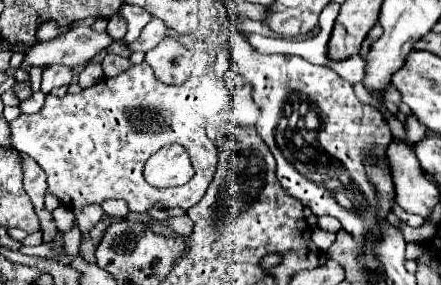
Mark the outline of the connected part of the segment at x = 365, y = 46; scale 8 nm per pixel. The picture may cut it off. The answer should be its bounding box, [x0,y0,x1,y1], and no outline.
[360,23,382,57]

